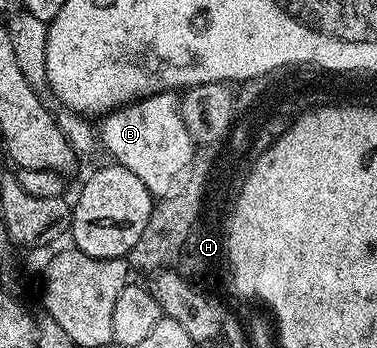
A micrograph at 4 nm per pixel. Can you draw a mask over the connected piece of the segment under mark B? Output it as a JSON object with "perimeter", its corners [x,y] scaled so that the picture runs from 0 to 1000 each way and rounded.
{"perimeter":[[[422,270],[332,296],[281,322],[268,336],[271,368],[265,356],[268,422],[273,414],[310,468],[350,489],[350,500],[393,534],[398,560],[419,575],[477,557],[477,494],[493,471],[507,471],[504,420],[515,411],[499,385],[499,362],[488,362],[475,290],[451,282],[448,273]]]}

